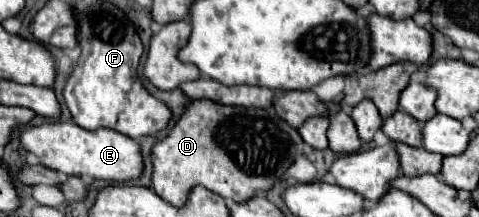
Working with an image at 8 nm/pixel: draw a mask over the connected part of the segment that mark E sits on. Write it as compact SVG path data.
M55 121L43 125L27 125L19 133L19 141L29 153L35 153L39 157L39 163L43 163L43 167L49 167L63 175L79 175L121 183L137 179L143 171L139 143L111 129L87 131L73 121Z

